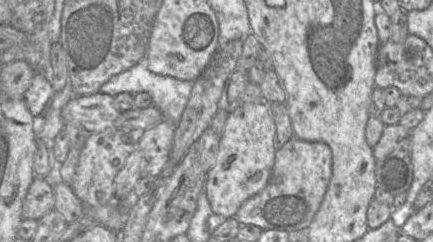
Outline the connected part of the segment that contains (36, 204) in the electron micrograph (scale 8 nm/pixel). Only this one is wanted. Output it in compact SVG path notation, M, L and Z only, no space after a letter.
M35 176L22 205L22 218L38 220L54 210L53 187L43 177Z

